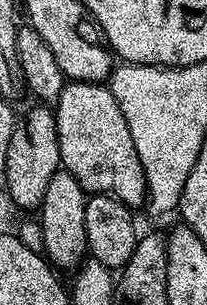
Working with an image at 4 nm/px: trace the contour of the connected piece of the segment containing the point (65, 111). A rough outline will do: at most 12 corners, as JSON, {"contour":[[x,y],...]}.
{"contour":[[66,83],[61,168],[130,210],[149,187],[104,83]]}

